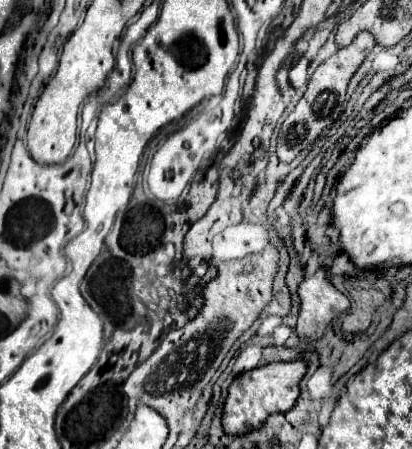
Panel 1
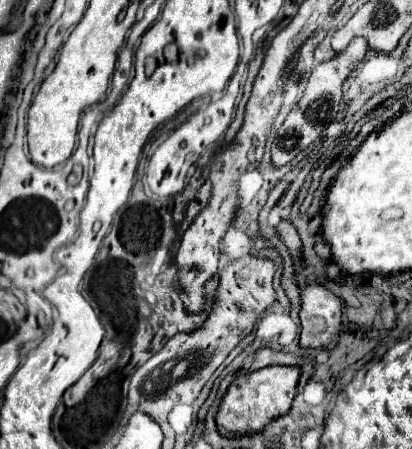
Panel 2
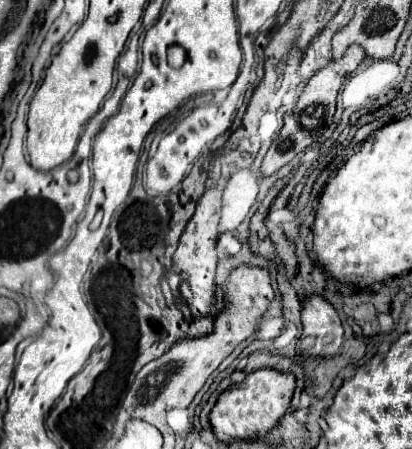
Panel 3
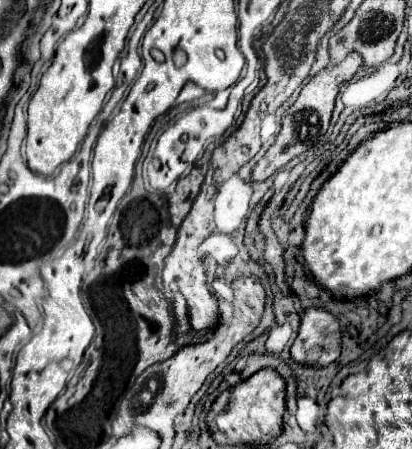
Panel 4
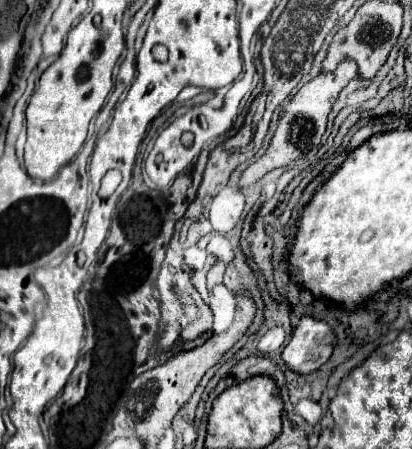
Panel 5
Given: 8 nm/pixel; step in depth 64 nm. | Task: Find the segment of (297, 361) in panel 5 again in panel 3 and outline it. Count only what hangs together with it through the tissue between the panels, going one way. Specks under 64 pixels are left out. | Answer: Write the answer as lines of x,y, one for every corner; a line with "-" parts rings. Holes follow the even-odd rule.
312,296
302,310
302,334
296,342
300,356
334,358
342,348
342,322
338,312
320,296

